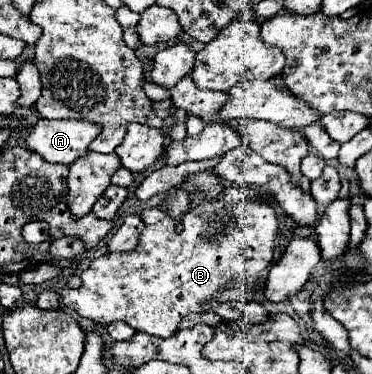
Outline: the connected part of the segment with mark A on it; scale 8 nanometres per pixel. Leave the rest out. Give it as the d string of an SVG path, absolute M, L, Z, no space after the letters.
M41 119L29 127L27 147L39 153L49 163L71 165L75 159L89 151L93 139L101 133L101 125L87 123L85 119L49 121Z

